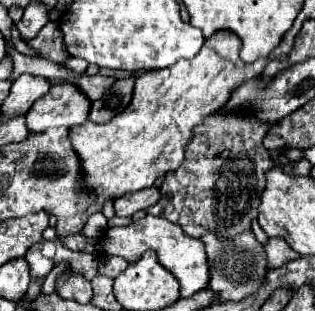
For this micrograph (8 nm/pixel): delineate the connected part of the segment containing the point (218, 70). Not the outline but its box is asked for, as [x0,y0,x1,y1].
[70,32,266,216]

